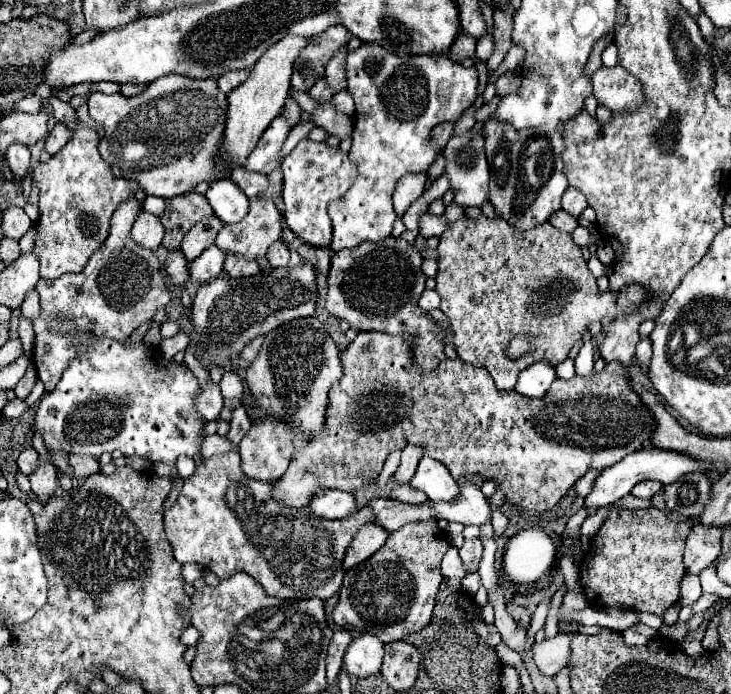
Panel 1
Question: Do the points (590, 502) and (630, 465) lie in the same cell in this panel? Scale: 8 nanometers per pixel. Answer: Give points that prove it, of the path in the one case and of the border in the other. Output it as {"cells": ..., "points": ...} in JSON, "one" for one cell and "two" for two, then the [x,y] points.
{"cells":"one","points":[[602,496]]}

